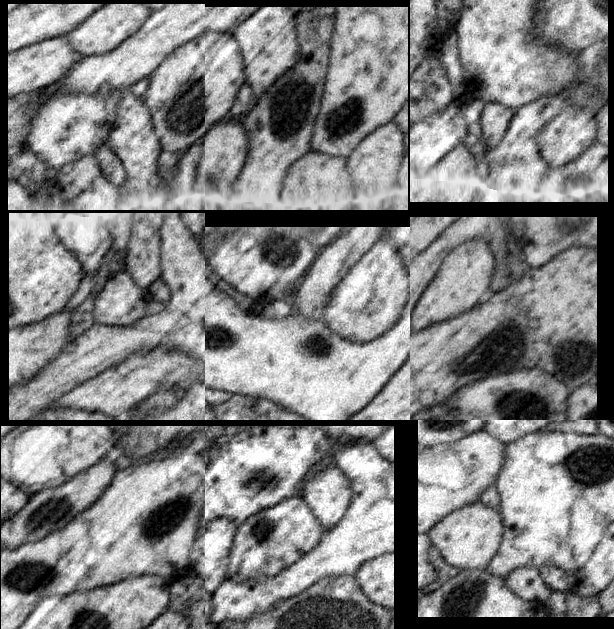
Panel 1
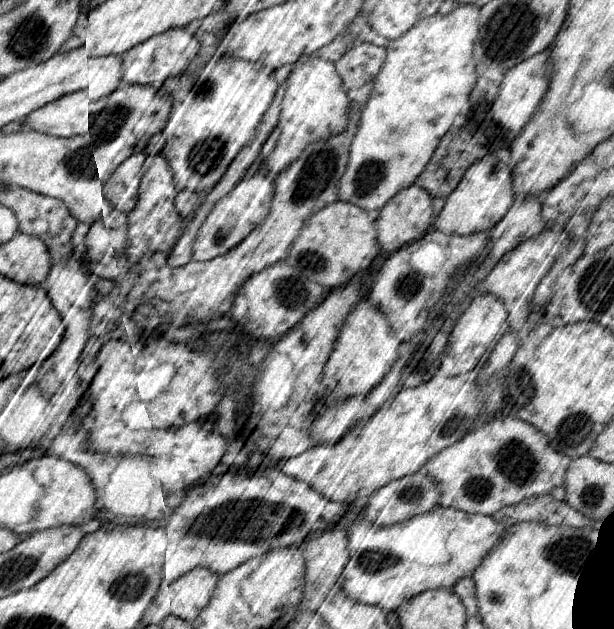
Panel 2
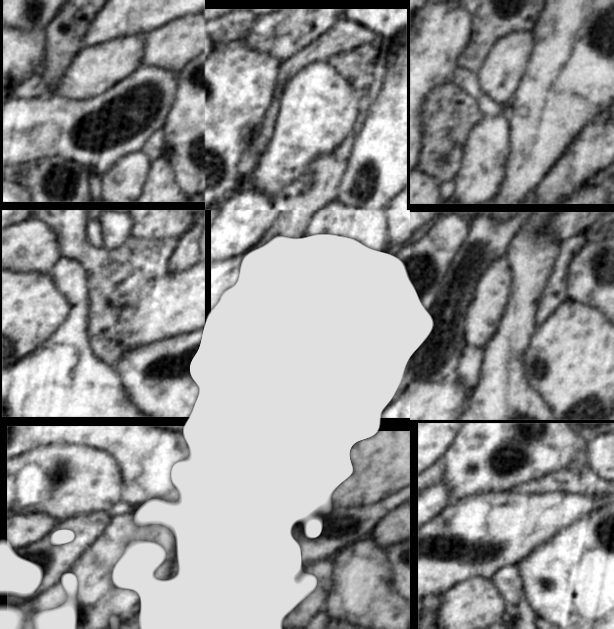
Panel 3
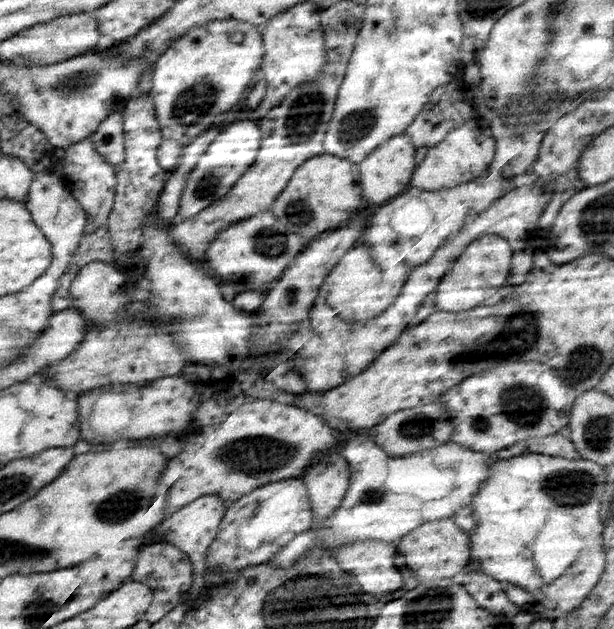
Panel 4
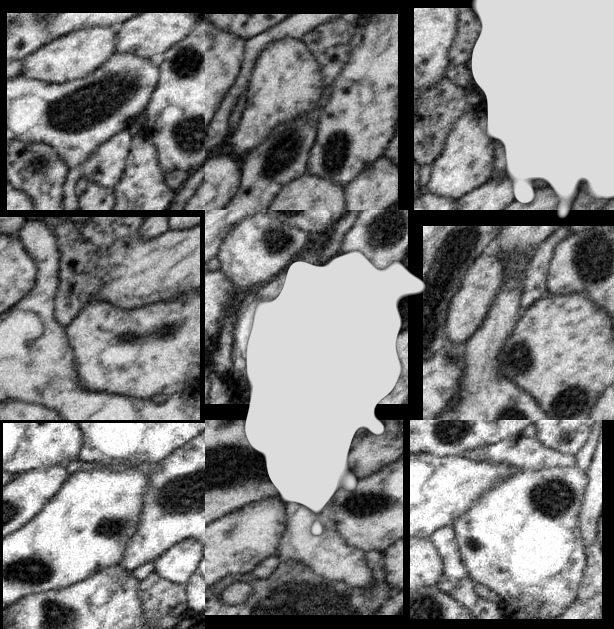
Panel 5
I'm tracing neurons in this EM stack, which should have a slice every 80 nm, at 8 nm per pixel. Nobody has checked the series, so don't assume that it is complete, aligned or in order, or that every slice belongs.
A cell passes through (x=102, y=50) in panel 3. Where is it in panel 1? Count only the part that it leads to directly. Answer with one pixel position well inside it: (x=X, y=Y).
(x=29, y=71)

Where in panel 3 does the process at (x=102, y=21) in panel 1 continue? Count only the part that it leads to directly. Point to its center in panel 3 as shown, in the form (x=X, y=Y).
(x=182, y=41)

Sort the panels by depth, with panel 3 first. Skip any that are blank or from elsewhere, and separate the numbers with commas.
3, 5, 2, 4, 1

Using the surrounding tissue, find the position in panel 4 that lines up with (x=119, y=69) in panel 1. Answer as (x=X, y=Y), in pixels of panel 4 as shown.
(x=129, y=53)

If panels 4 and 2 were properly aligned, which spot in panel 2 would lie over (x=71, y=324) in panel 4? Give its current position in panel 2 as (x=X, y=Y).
(x=90, y=399)

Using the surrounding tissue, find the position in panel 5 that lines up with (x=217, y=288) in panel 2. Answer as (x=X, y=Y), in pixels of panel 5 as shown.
(x=195, y=256)

